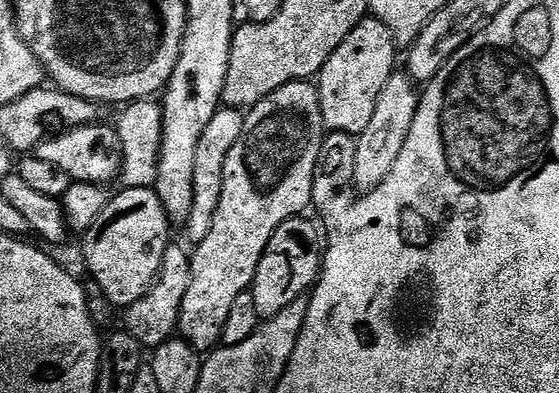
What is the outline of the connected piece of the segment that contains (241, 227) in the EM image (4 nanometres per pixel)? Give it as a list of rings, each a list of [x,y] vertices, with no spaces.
[[[309,81],[287,83],[245,113],[243,131],[239,139],[235,139],[235,147],[231,147],[227,163],[223,163],[223,195],[219,195],[219,208],[215,210],[215,219],[211,219],[211,231],[207,231],[207,239],[196,242],[192,250],[191,283],[179,311],[177,327],[180,340],[198,353],[208,354],[221,345],[223,323],[227,323],[235,298],[252,286],[259,259],[263,259],[263,251],[267,251],[271,235],[275,235],[284,221],[302,216],[306,212],[304,209],[312,206],[313,176],[326,136],[317,86]]]

